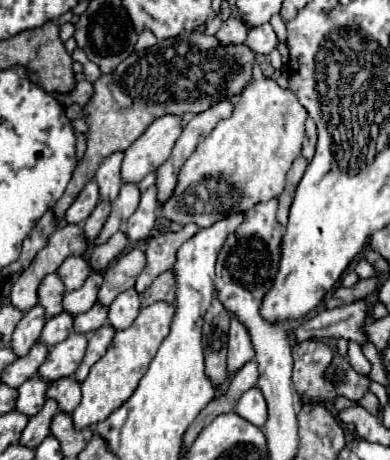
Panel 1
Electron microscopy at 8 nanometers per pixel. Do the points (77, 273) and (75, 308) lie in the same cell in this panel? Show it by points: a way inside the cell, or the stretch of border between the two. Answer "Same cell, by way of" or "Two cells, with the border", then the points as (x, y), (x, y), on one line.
Two cells, with the border (66, 292), (72, 292), (77, 290), (77, 288), (81, 288), (85, 280), (92, 274), (92, 271)

